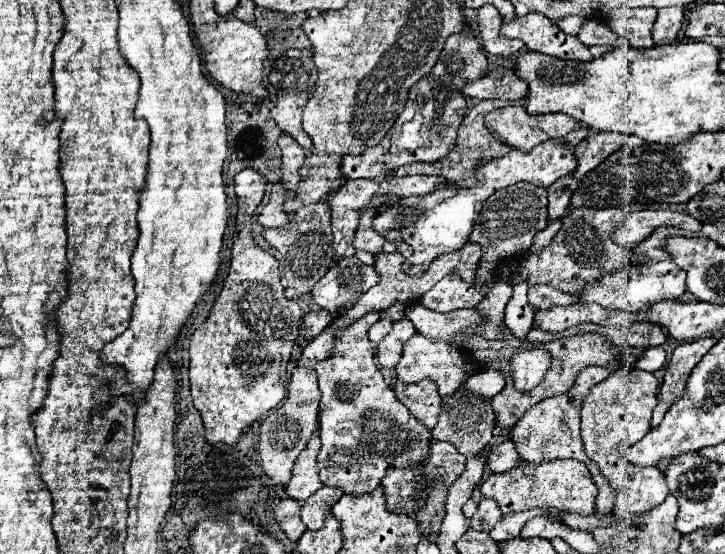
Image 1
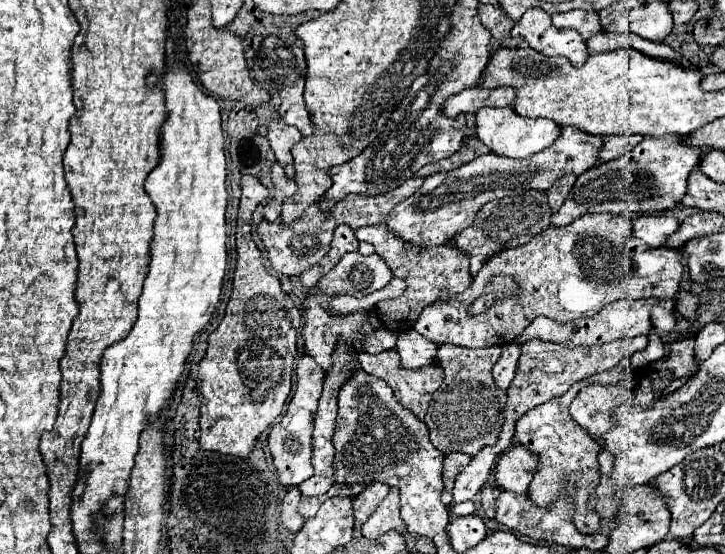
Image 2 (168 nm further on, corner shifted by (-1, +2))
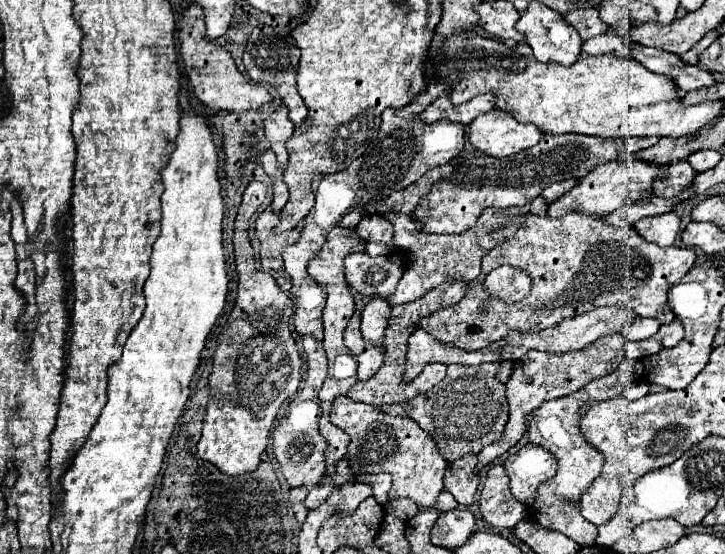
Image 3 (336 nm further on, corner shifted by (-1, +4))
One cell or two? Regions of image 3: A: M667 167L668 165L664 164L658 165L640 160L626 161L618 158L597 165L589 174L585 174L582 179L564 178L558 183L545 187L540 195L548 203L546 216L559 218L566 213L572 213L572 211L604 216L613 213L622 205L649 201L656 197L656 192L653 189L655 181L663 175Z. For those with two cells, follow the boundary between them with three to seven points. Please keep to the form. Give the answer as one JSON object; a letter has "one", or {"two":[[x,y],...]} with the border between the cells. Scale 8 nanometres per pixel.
{"A":{"two":[[577,180],[569,190],[548,204]]}}

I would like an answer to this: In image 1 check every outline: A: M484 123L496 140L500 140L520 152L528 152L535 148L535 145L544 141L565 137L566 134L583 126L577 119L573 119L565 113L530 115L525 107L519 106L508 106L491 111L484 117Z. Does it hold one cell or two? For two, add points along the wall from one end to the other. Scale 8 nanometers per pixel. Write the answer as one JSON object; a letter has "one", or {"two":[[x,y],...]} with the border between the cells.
{"A":"one"}

